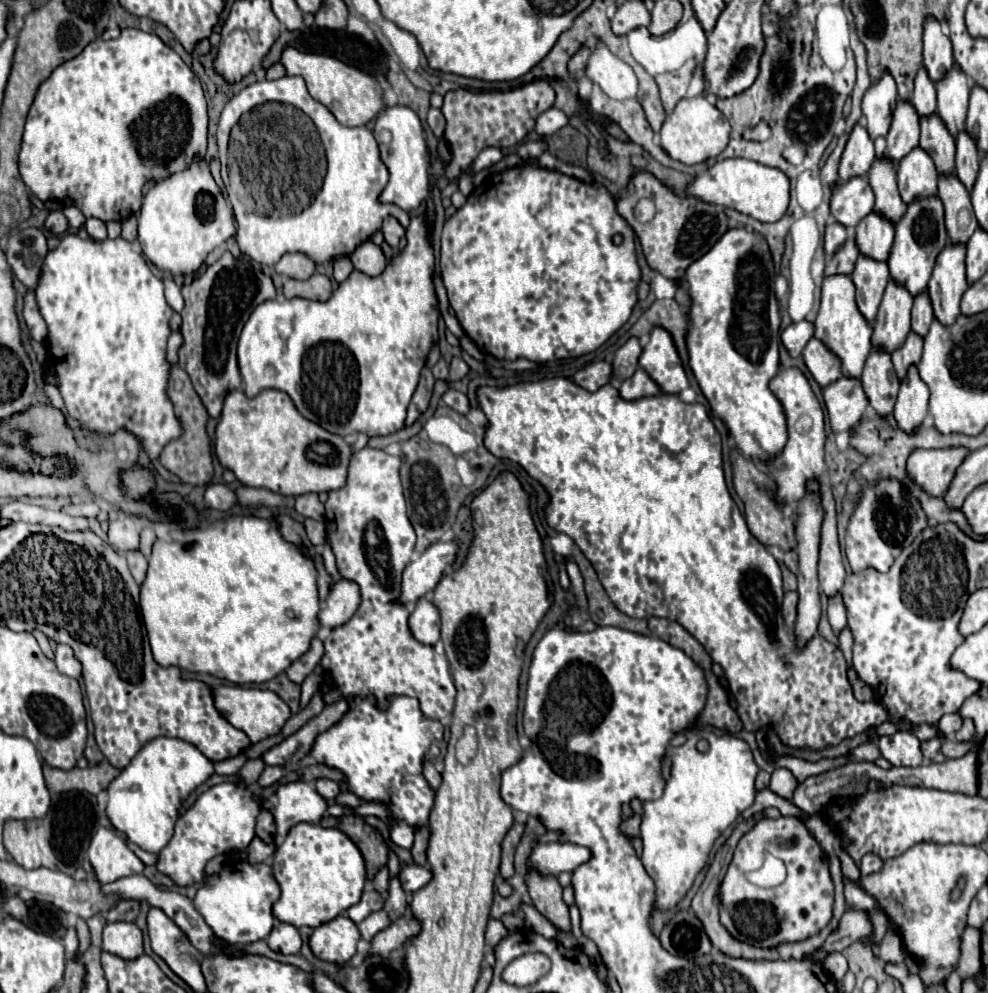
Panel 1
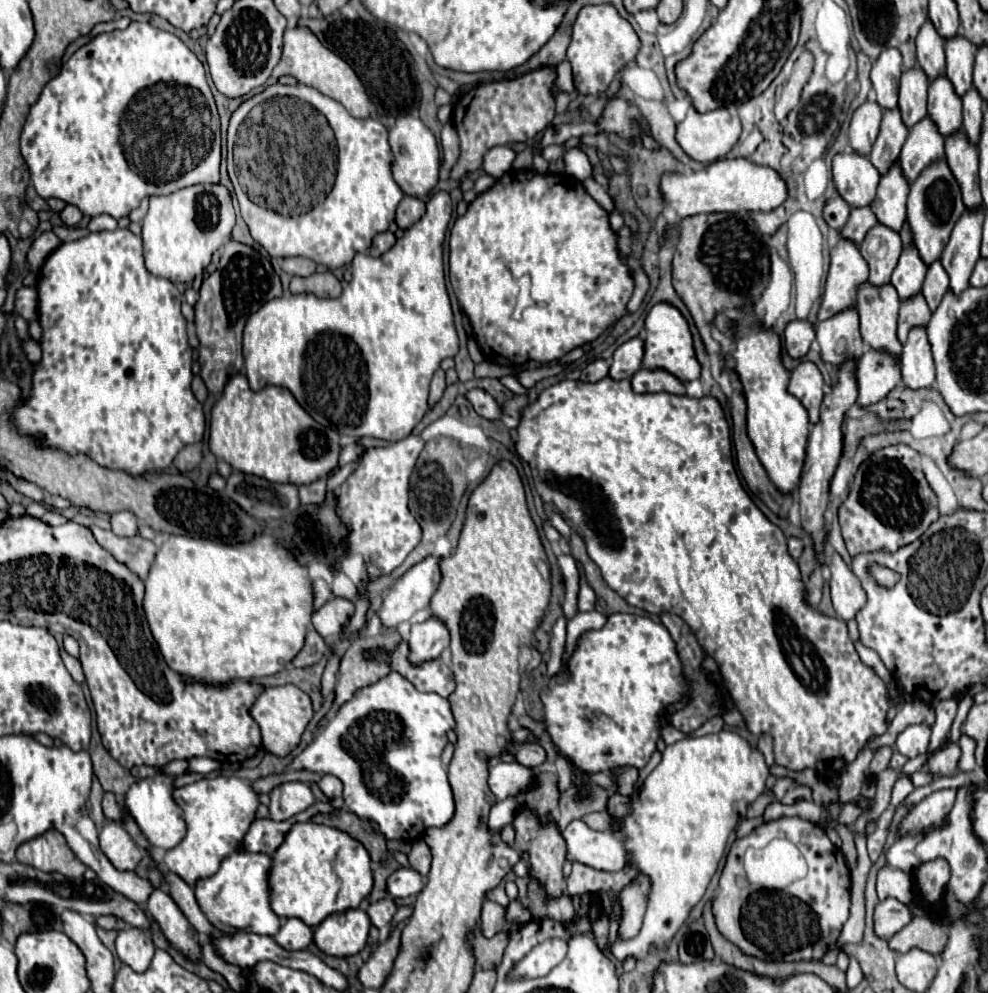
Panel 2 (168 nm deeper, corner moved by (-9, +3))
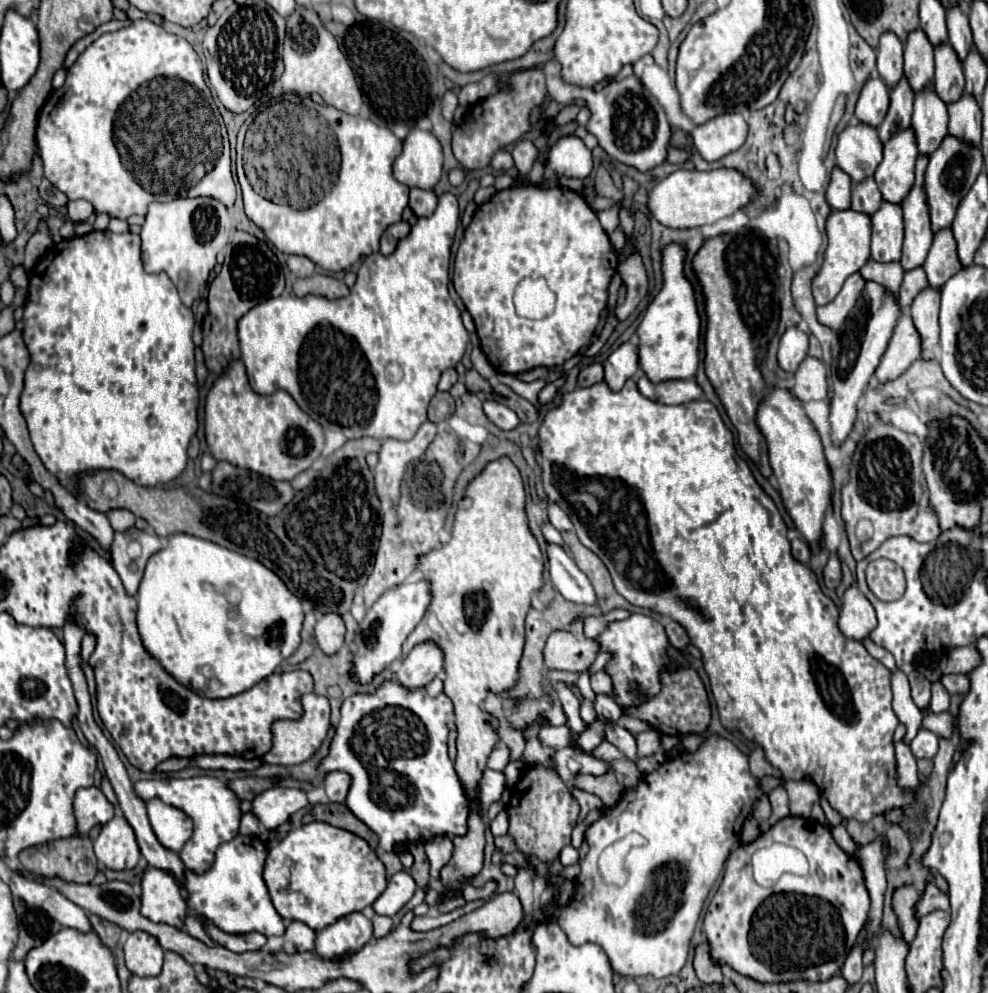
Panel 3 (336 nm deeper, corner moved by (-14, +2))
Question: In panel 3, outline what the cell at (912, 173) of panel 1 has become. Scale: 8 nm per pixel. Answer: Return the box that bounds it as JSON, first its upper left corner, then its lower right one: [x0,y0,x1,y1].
[912,88,948,156]

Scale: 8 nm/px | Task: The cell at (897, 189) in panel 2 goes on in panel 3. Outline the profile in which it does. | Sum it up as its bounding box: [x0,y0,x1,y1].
[874,128,918,206]

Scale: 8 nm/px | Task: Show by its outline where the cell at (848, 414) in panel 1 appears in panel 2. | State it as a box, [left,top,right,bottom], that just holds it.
[857,349,901,407]

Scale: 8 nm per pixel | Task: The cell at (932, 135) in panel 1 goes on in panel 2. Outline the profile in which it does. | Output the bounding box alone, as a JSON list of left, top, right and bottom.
[927,75,961,135]

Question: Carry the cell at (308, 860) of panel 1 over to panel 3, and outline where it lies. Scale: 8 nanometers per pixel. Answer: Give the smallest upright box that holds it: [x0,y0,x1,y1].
[264,822,386,932]

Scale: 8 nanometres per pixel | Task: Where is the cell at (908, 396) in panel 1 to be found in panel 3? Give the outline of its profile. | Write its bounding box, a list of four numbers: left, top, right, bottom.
[910,288,940,360]

